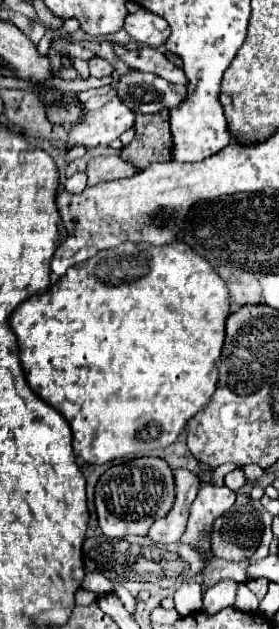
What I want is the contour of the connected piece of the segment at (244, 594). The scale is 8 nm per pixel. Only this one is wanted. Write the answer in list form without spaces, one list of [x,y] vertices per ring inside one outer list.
[[[238,584],[238,590],[236,590],[236,600],[234,600],[234,608],[242,610],[242,612],[256,612],[258,608],[258,598],[250,592],[250,588],[246,584]]]

